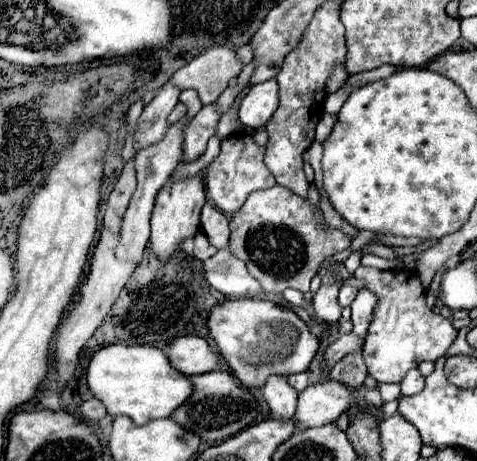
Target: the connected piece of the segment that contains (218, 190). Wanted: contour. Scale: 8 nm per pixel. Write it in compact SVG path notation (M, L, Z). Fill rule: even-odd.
M239 132L233 134L229 138L225 138L221 142L221 152L219 156L207 166L207 174L205 174L205 190L209 192L209 200L225 214L233 214L237 212L247 196L255 190L263 190L263 188L271 188L275 186L275 178L273 174L267 170L265 162L265 146L259 146L251 134L247 132Z

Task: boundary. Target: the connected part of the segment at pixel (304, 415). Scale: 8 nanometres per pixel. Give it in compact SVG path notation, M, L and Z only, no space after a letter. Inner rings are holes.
M323 380L299 394L295 418L299 430L335 422L357 402L357 390L337 380Z

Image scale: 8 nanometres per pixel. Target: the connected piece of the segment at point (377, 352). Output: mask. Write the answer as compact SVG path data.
M357 268L353 276L365 280L367 290L377 296L373 322L363 346L363 360L371 378L375 378L379 384L399 384L411 368L417 368L425 360L435 362L447 354L449 346L457 338L457 330L449 318L443 318L441 314L435 314L427 308L425 288L415 272Z

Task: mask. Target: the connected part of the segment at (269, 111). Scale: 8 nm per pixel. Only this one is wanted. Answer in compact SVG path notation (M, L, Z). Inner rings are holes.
M267 80L251 86L247 96L241 100L239 120L249 128L263 128L275 114L279 104L277 80Z

